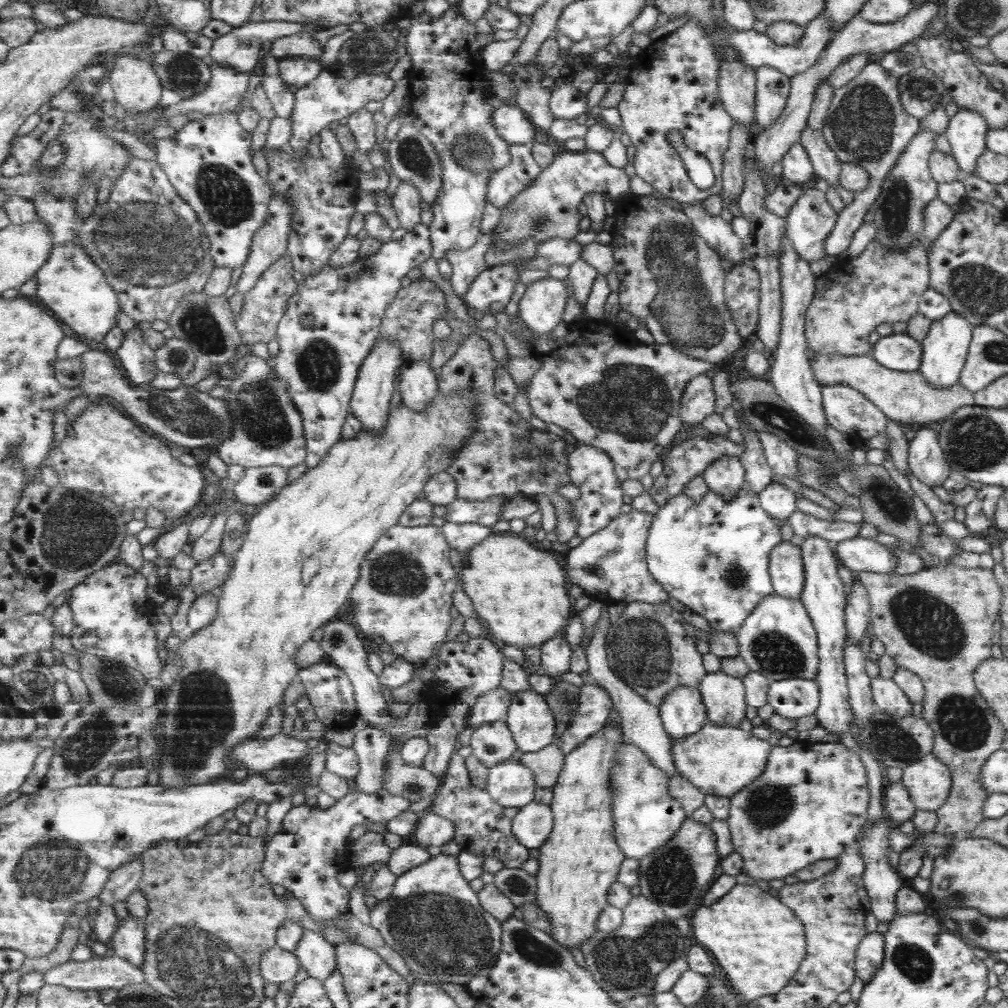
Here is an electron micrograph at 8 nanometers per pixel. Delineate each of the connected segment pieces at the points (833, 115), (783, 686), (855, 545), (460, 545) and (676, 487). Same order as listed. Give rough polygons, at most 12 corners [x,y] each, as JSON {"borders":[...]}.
{"borders":[[[868,62],[833,92],[822,136],[870,180],[824,240],[841,258],[918,132],[898,78]],[[774,680],[767,703],[784,718],[814,715],[814,680]],[[856,536],[833,544],[854,574],[890,574],[898,557],[876,539]],[[476,522],[443,528],[461,556],[494,533]],[[720,435],[694,436],[672,448],[649,492],[661,507],[721,457],[745,446]]]}

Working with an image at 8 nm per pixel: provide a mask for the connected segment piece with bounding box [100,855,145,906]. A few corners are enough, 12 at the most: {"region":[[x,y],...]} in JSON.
{"region":[[141,858],[114,872],[102,903],[127,903],[139,890],[145,869]]}

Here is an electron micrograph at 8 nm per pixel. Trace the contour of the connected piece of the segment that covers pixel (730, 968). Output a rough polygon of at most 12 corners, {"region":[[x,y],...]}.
{"region":[[736,884],[695,941],[743,1003],[780,992],[806,956],[778,897]]}

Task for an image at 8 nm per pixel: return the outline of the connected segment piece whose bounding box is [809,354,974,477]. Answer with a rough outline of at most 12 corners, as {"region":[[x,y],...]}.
{"region":[[869,355],[809,360],[821,387],[846,384],[889,418],[887,452],[908,476],[904,427],[940,422],[973,394]]}

